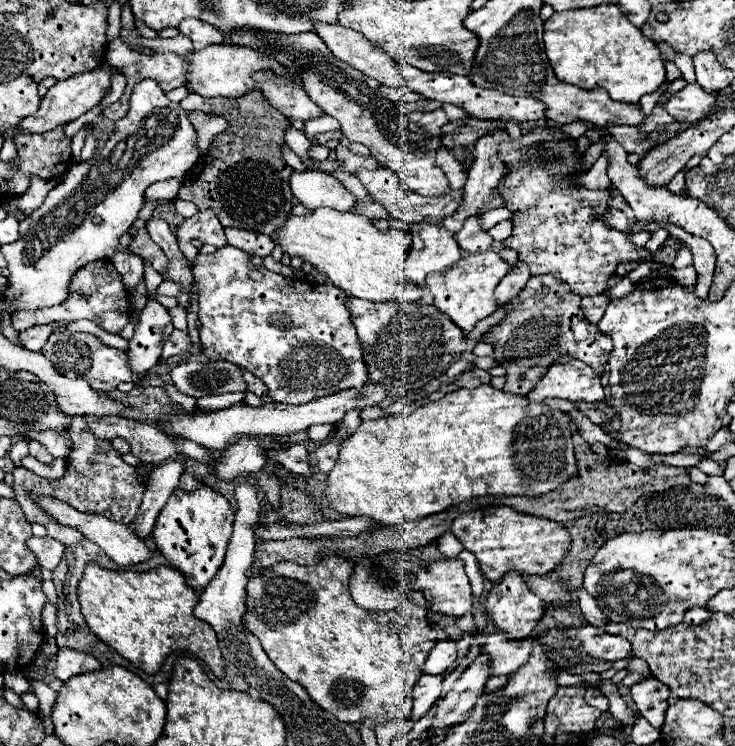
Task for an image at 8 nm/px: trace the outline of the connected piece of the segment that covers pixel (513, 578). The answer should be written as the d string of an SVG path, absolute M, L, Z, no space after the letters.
M508 572L490 590L486 610L498 630L506 634L528 634L542 620L546 602L530 592L520 572Z

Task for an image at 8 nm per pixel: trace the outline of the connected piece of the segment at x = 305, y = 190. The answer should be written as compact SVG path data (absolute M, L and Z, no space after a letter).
M294 170L290 176L290 188L306 208L326 206L348 212L356 202L356 198L332 174L320 170Z

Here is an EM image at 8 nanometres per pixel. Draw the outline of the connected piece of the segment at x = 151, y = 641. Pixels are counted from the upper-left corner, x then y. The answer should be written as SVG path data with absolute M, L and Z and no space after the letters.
M88 564L78 584L78 600L90 630L146 674L156 674L168 654L184 650L200 658L216 678L224 676L226 666L220 656L216 632L210 624L194 616L192 610L198 604L198 594L176 568L158 566L148 572L114 572Z

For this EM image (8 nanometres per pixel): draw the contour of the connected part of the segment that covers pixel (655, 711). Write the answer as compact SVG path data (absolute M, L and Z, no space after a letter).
M650 676L648 680L636 684L630 688L630 694L638 706L638 712L654 726L654 728L662 728L664 722L664 712L666 712L666 700L670 696L670 688L666 688L666 684L662 684L660 680L654 680L654 676Z

